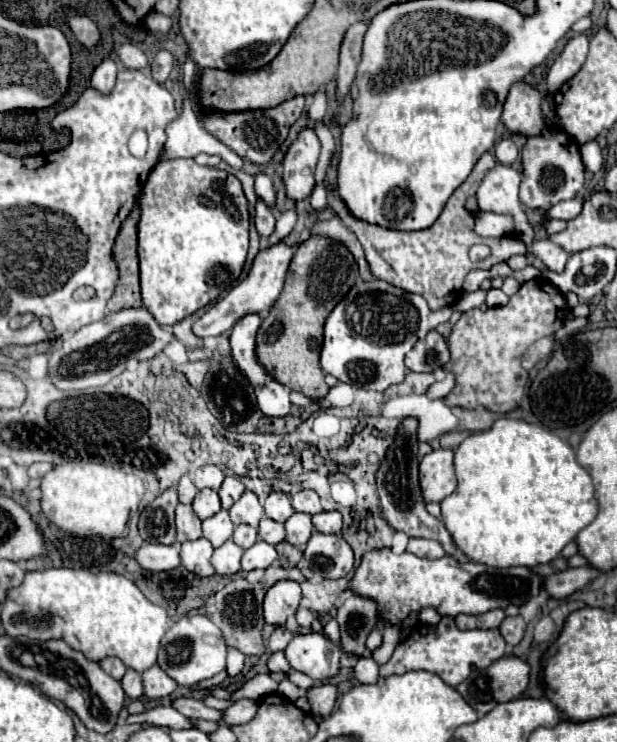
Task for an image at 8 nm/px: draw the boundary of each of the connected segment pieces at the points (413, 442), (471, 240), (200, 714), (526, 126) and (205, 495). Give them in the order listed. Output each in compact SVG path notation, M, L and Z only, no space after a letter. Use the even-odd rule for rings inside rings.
M406 417L396 431L394 443L388 447L386 457L378 469L376 475L376 485L378 485L378 493L380 493L380 501L382 501L382 511L388 519L388 523L398 529L408 533L410 537L426 537L426 539L436 539L440 541L440 545L444 547L444 551L452 557L456 557L456 561L464 563L468 561L468 557L454 545L450 533L446 531L446 527L442 525L442 521L438 521L436 517L432 517L426 511L426 503L420 491L420 483L418 483L418 419L416 417Z
M484 153L478 159L478 163L474 165L474 169L468 175L468 179L452 193L452 197L448 199L448 203L446 203L444 211L440 213L440 217L436 219L436 223L432 227L422 229L422 231L384 229L380 225L372 225L365 221L360 221L358 217L352 217L352 213L348 213L348 207L344 205L344 201L336 193L330 193L330 191L328 191L328 205L348 225L348 229L358 237L358 241L360 241L363 247L366 261L370 265L370 271L372 271L372 275L376 279L388 281L390 285L396 285L396 287L402 287L408 293L422 295L428 301L428 307L432 311L436 311L436 309L452 305L460 297L464 277L472 269L488 269L494 263L508 261L512 255L526 255L526 245L518 237L490 237L490 239L480 237L478 239L478 235L474 233L474 215L464 207L466 199L476 193L480 181L484 179L484 175L494 165L496 165L494 155L492 153ZM476 243L486 243L492 249L490 257L486 257L484 261L478 261L478 263L470 261L470 257L468 257L470 247L476 245ZM392 269L396 273L392 273Z
M178 697L172 701L172 707L176 711L180 711L186 717L198 717L198 719L210 719L220 723L222 721L222 713L218 709L210 709L206 707L200 699L192 699L192 697Z
M524 81L512 85L502 111L502 123L506 129L526 137L540 135L546 125L540 109L544 99L546 97L542 97L536 89L530 89Z
M200 489L194 497L194 503L192 503L192 509L194 513L198 515L198 519L208 519L212 517L214 513L218 513L222 507L220 507L220 497L214 489Z

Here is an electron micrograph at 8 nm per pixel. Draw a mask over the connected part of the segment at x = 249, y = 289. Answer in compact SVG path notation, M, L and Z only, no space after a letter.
M284 241L282 243L276 243L272 247L266 247L262 249L254 263L252 263L252 269L250 273L246 275L244 281L240 281L222 301L216 301L194 325L192 325L192 333L196 337L216 337L216 335L222 335L224 331L232 329L232 325L236 321L240 321L240 317L244 315L250 315L250 313L262 313L262 311L268 311L274 301L278 299L282 287L284 287L284 279L286 279L286 271L288 271L288 265L292 261L292 247L288 247Z

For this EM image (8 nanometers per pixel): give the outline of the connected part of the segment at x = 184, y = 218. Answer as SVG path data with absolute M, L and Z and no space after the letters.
M194 159L160 161L142 189L138 201L138 261L140 261L140 291L144 307L160 325L174 325L194 311L206 307L234 281L238 281L248 253L248 201L240 181L220 169L202 167Z

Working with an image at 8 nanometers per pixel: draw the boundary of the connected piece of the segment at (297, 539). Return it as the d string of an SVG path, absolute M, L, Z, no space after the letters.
M294 513L286 521L286 541L296 547L304 547L310 539L312 531L314 531L312 515L308 515L308 513Z

